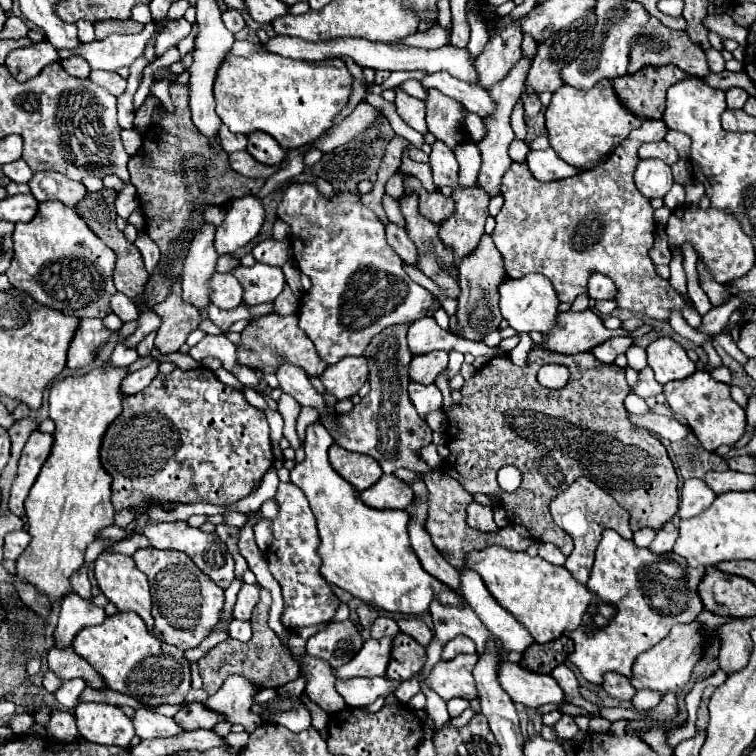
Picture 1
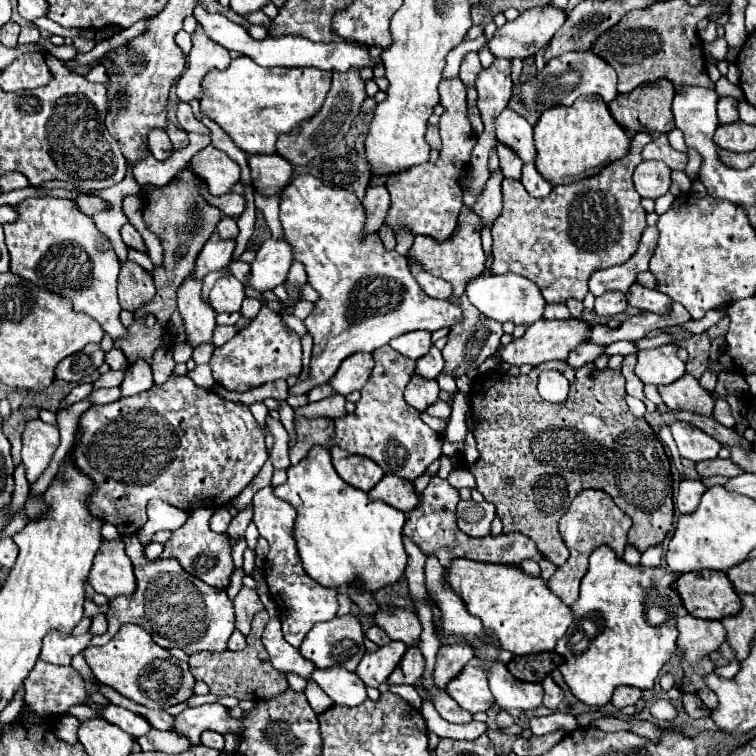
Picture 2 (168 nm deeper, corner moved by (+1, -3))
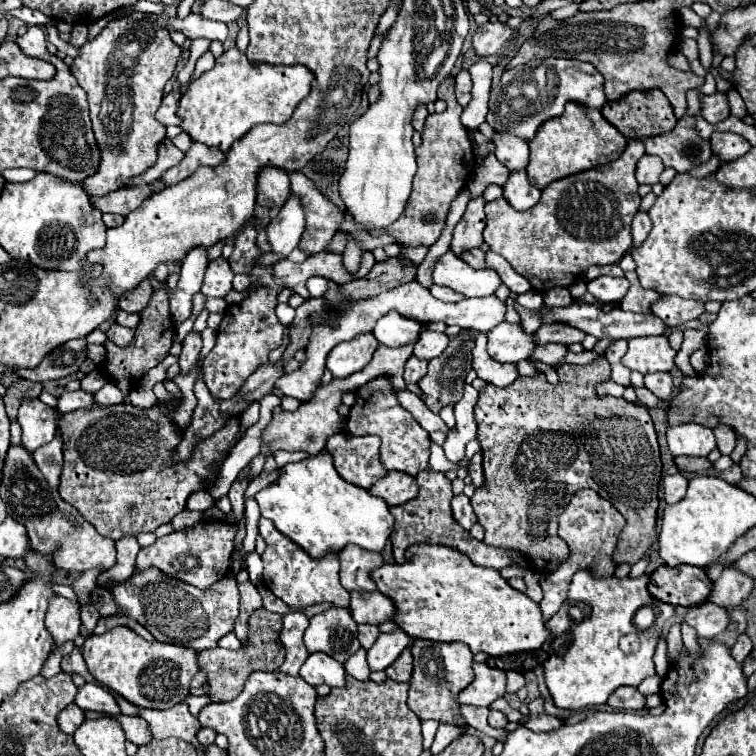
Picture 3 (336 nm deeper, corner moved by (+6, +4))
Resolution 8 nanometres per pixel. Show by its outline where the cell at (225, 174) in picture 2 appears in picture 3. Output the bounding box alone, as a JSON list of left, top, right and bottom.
[160,142,224,186]

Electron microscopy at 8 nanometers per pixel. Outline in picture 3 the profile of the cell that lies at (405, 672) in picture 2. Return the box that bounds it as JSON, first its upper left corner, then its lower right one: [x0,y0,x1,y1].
[386,648,412,682]

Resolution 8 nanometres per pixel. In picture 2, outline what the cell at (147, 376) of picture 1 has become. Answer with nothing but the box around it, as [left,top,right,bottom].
[91,387,121,405]

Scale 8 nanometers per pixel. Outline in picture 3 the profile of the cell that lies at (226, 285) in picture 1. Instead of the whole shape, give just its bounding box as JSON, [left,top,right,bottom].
[202,256,234,298]

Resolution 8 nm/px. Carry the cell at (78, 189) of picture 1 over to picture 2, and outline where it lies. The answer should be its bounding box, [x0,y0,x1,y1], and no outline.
[73,195,107,217]

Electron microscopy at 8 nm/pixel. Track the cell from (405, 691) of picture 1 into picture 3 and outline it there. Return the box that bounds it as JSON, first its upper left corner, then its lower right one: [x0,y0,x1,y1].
[430,726,462,754]

